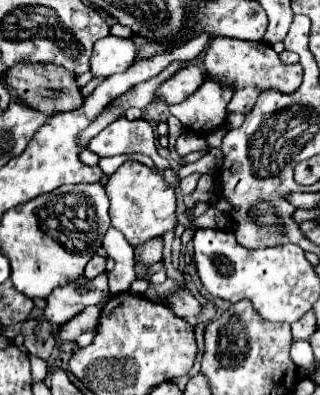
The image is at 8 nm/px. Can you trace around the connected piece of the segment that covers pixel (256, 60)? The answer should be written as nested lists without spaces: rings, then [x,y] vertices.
[[[218,36],[204,52],[204,68],[208,74],[218,78],[222,84],[234,84],[234,96],[228,104],[228,112],[248,114],[254,108],[256,98],[266,88],[276,88],[286,94],[296,92],[302,82],[302,66],[300,64],[282,64],[278,54],[264,42],[244,42],[236,38]]]

